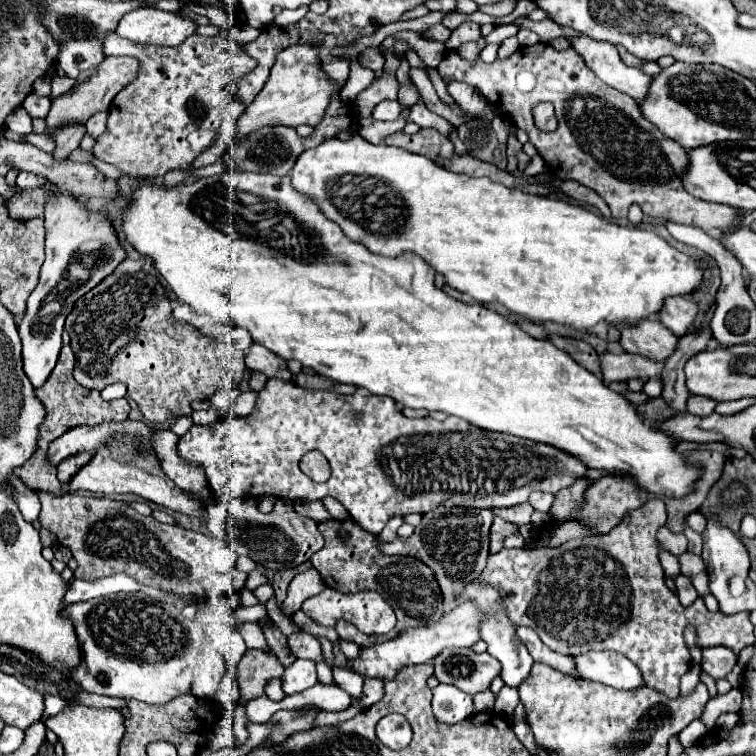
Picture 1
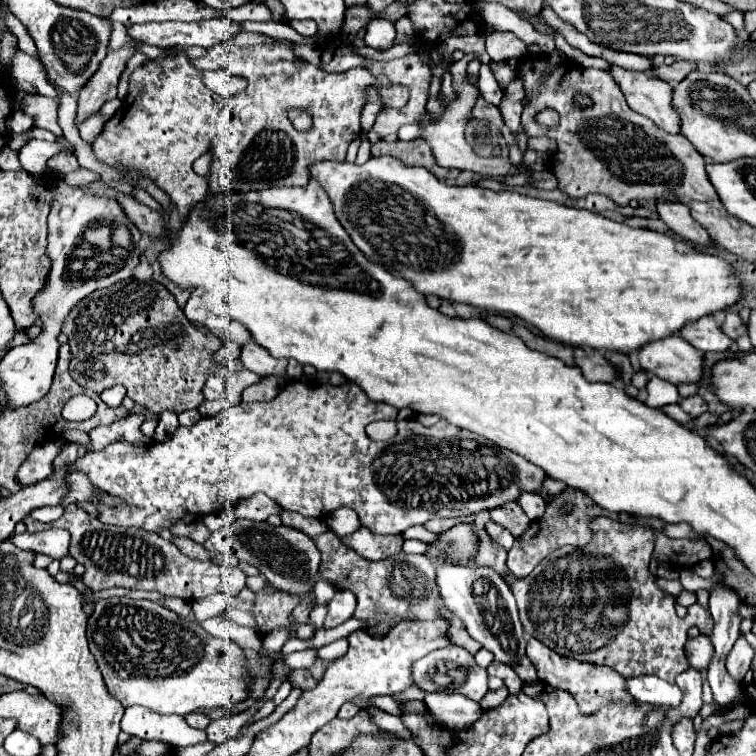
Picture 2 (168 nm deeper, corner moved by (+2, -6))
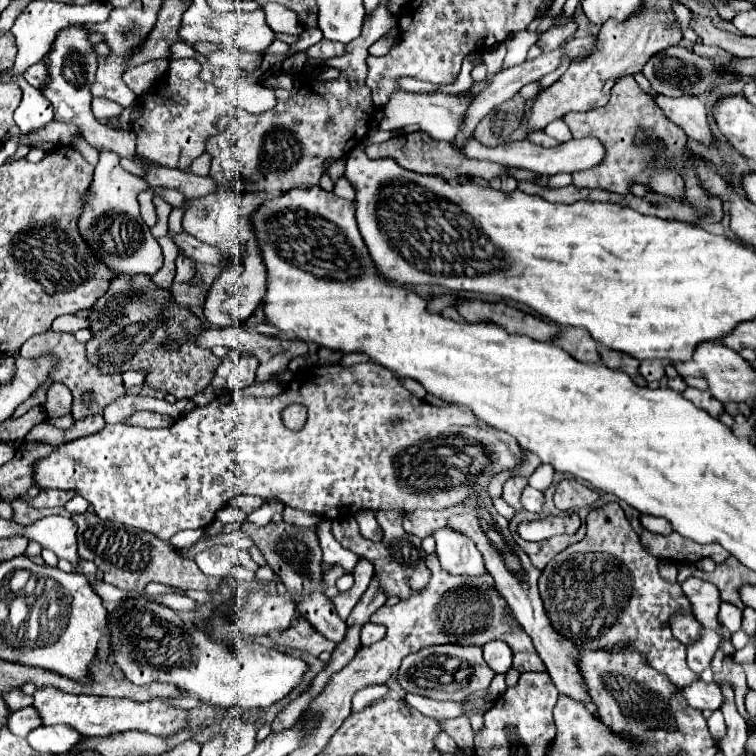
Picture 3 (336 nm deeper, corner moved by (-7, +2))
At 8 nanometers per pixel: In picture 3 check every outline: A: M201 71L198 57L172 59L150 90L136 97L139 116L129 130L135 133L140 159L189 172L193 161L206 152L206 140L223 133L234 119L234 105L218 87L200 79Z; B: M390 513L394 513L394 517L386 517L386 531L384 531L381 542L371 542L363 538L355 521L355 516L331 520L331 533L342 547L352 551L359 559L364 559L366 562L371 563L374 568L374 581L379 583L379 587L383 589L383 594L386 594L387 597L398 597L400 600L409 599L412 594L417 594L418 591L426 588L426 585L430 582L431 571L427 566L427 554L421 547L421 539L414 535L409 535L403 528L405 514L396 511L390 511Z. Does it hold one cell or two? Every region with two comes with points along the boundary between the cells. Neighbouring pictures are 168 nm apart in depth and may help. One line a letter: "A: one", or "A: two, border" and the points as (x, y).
A: one
B: one

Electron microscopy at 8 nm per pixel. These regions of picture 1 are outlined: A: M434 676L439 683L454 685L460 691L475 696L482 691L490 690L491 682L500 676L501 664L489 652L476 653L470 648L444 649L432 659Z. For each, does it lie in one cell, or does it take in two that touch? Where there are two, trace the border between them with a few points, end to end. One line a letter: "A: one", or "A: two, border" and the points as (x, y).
A: one

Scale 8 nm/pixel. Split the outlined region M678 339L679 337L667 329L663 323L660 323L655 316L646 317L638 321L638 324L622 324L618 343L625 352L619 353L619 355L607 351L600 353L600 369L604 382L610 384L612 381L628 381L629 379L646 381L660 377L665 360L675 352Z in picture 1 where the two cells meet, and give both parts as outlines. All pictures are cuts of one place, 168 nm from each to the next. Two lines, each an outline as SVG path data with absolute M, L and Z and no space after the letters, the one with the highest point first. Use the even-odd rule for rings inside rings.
M649 316L638 321L638 324L622 324L618 343L626 353L664 361L675 352L678 339L679 337L660 323L655 316Z
M600 353L600 369L604 382L628 381L629 379L648 380L660 377L663 372L665 360L655 361L649 357L635 353Z

